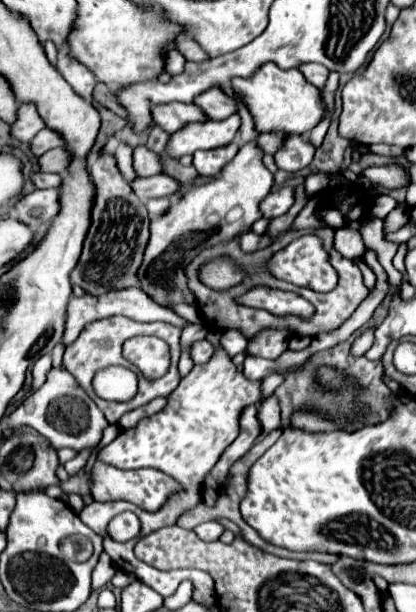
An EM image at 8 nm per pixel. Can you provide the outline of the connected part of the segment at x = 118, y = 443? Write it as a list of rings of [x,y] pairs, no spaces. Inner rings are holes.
[[[209,333],[207,339],[221,351],[213,355],[213,359],[205,365],[195,365],[187,377],[181,379],[177,389],[171,393],[167,407],[151,417],[139,421],[137,427],[125,429],[113,443],[101,449],[99,459],[107,461],[119,469],[139,469],[139,467],[155,467],[159,471],[167,471],[171,477],[177,477],[185,485],[185,493],[169,499],[163,509],[157,513],[149,513],[139,509],[133,503],[111,501],[111,503],[97,503],[93,501],[87,505],[79,517],[81,521],[95,529],[97,533],[105,535],[107,523],[119,511],[133,511],[141,519],[141,535],[149,535],[161,527],[175,525],[177,519],[197,507],[203,501],[203,481],[209,471],[219,461],[221,453],[237,439],[239,435],[239,417],[247,405],[261,401],[261,381],[249,381],[243,373],[239,373],[229,359],[227,351],[221,347],[219,333]]]

